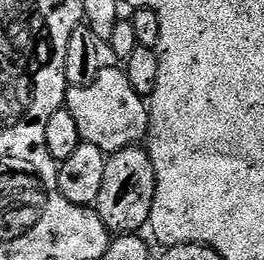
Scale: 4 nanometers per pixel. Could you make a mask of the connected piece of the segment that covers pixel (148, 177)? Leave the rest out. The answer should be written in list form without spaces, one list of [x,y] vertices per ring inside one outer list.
[[[135,146],[109,153],[104,166],[104,182],[96,211],[112,234],[138,234],[150,223],[152,198],[156,194],[156,170],[145,147]]]

